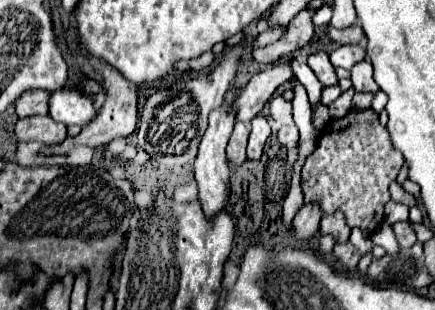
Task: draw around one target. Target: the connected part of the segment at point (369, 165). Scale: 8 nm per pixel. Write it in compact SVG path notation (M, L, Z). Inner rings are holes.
M352 110L346 118L328 124L316 150L304 162L304 200L318 202L324 214L342 210L350 228L360 228L370 236L384 222L384 204L390 200L388 186L396 180L402 164L404 158L392 146L388 130L378 122L378 114L372 110Z

